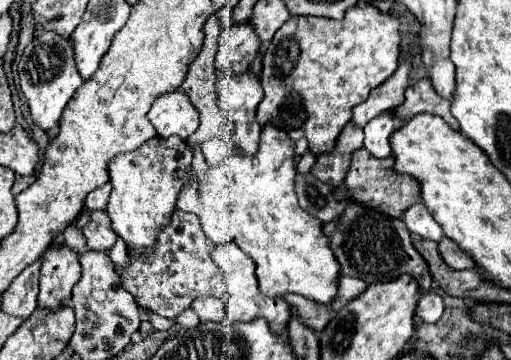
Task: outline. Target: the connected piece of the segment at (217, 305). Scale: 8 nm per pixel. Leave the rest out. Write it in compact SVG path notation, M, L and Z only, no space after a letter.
M199 297L197 301L193 301L191 309L199 315L199 321L223 321L225 319L225 305L221 299L213 299L213 297Z

